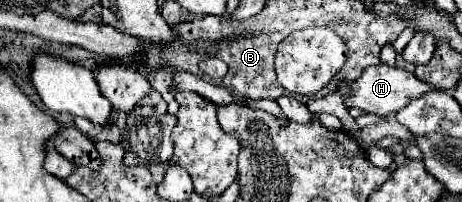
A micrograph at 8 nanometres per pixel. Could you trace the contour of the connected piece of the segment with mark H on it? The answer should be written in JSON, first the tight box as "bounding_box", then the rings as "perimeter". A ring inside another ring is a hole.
{"bounding_box":[338,64,432,116],"perimeter":[[[386,64],[368,66],[358,80],[338,82],[338,94],[344,98],[344,104],[348,108],[360,108],[362,112],[372,112],[382,116],[402,110],[404,106],[408,106],[412,98],[416,98],[418,94],[424,94],[426,90],[432,90],[432,86],[420,82],[412,72],[398,66],[386,66]]]}

